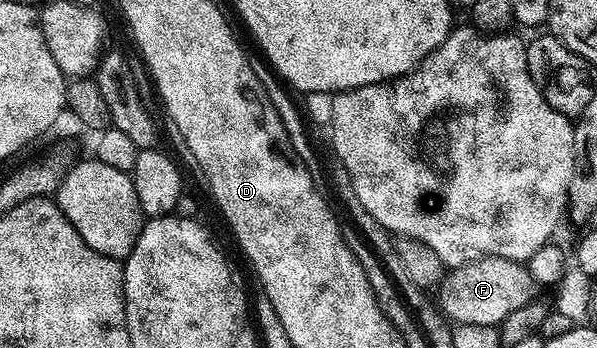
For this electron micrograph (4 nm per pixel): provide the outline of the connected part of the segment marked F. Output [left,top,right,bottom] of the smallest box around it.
[439,256,533,327]

